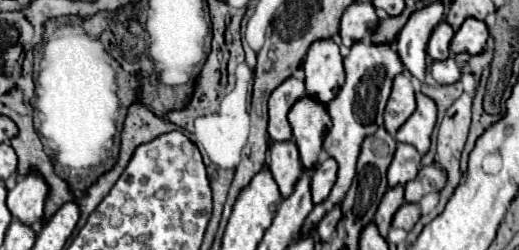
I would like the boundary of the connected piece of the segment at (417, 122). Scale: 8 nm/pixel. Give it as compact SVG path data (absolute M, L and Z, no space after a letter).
M421 91L415 93L415 101L417 101L417 109L397 131L397 141L411 143L419 149L419 153L425 155L429 149L431 131L437 121L437 105L431 97L423 95Z

